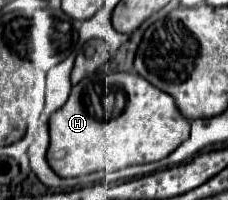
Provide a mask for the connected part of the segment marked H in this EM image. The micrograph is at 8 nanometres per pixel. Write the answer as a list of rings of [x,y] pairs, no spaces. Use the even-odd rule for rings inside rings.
[[[93,73],[79,81],[67,99],[67,103],[57,109],[49,119],[51,145],[47,151],[47,161],[59,177],[83,177],[87,173],[112,173],[127,165],[159,161],[171,151],[175,151],[191,133],[191,123],[181,115],[175,99],[161,89],[153,87],[137,73]]]

